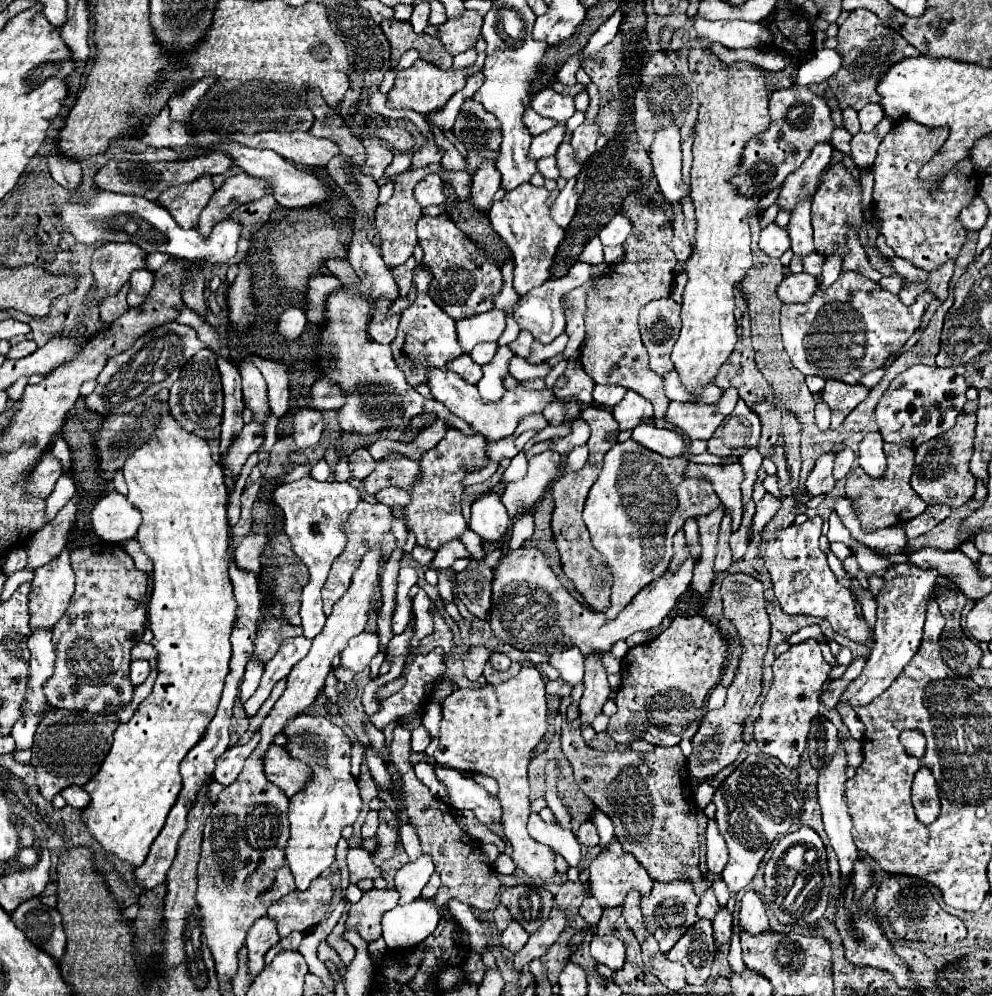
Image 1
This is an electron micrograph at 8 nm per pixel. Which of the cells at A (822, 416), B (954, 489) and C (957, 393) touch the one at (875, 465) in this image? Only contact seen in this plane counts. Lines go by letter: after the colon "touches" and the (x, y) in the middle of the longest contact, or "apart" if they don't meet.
A: apart
B: apart
C: touches (881, 436)

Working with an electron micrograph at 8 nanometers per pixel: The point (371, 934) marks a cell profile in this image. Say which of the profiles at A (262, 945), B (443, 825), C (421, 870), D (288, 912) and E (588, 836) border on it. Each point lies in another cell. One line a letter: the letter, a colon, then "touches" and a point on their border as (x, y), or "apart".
A: apart
B: apart
C: touches (398, 894)
D: apart
E: apart

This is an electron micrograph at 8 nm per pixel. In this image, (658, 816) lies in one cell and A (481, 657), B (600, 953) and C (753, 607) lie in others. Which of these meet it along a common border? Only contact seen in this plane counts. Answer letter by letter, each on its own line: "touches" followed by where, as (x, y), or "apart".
A: apart
B: apart
C: touches (687, 768)

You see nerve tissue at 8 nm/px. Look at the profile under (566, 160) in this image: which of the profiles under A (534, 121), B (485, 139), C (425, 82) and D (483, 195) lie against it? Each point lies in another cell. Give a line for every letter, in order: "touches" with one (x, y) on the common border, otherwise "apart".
A: apart
B: apart
C: apart
D: apart

